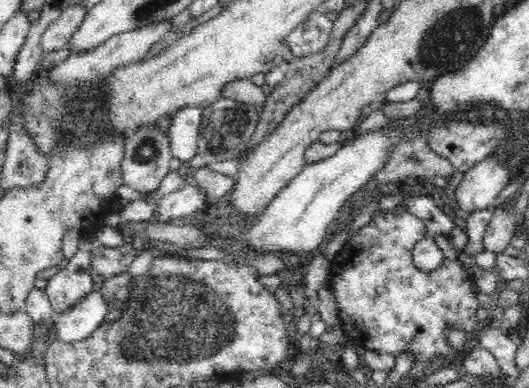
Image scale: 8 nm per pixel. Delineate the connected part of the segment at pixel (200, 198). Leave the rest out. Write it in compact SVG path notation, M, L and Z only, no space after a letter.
M184 186L159 200L155 205L154 221L170 223L182 218L191 221L207 202L208 196L199 186Z

